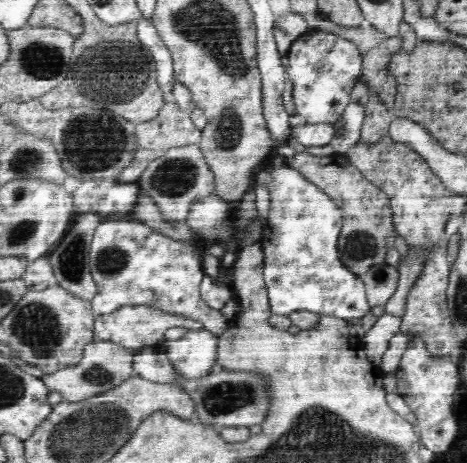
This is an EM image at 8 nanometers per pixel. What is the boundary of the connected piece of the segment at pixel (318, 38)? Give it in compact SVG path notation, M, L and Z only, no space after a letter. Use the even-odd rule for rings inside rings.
M308 28L294 39L287 56L289 67L285 70L287 78L293 83L292 96L297 114L306 123L336 124L350 102L354 84L361 76L363 60L358 47L336 34Z

